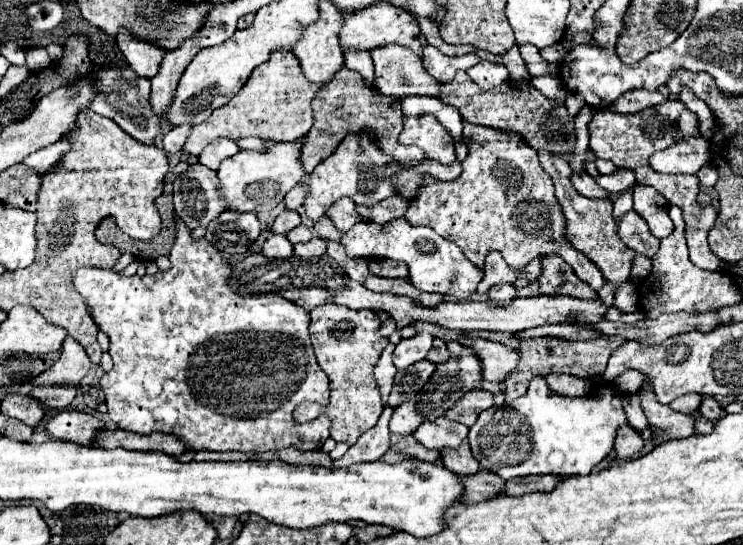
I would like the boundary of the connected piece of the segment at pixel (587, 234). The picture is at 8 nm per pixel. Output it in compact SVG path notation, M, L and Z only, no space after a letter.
M546 150L538 152L540 164L542 168L550 174L554 188L556 188L556 198L562 206L562 212L566 216L566 236L570 240L570 244L580 250L582 254L586 254L604 274L604 286L598 290L600 300L604 300L604 304L612 306L614 296L616 296L616 288L620 288L622 284L630 282L630 272L632 272L632 260L634 260L634 252L620 240L618 236L618 226L612 220L612 200L592 200L592 198L584 198L580 196L572 182L572 170L568 166L568 162L564 160L562 154L552 154Z

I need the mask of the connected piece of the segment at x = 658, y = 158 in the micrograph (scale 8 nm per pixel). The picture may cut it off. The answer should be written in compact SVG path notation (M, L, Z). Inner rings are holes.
M684 138L650 156L650 166L666 174L696 174L710 160L710 154L710 142L706 138Z

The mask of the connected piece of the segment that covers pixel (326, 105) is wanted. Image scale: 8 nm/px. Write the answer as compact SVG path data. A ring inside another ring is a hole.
M342 68L332 78L332 82L322 86L312 100L312 110L314 110L314 126L304 136L302 154L300 154L304 172L312 172L324 158L328 158L336 150L340 140L348 134L368 134L378 150L392 154L394 160L400 164L412 166L414 162L418 162L412 158L412 152L408 152L408 148L396 142L398 134L402 132L402 120L404 120L400 110L400 100L392 96L384 96L376 92L376 88L366 86L362 82L362 76L356 74L354 70Z

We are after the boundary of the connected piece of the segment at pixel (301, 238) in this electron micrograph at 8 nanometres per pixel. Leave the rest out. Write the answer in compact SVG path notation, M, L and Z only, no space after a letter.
M300 224L300 226L292 228L292 230L286 234L286 238L288 238L292 244L298 244L298 242L308 242L308 240L312 238L312 232L310 232L310 228L308 228L308 226Z

